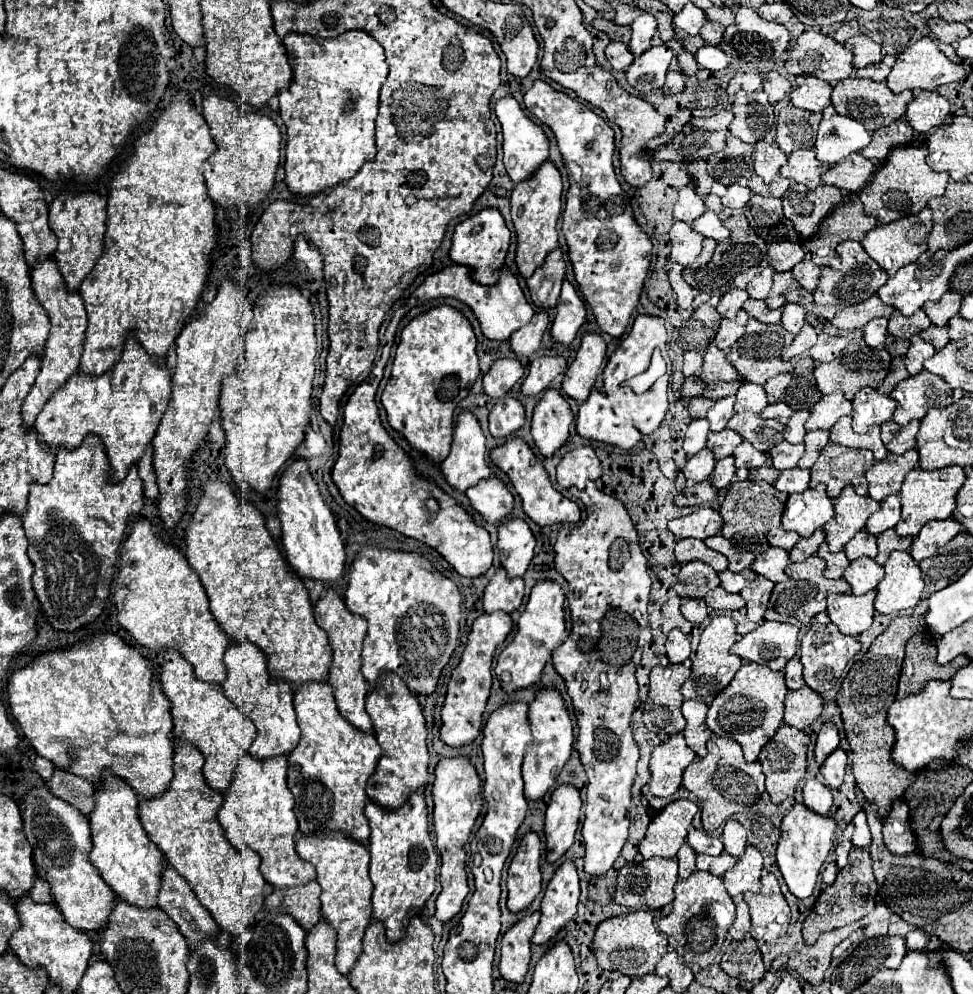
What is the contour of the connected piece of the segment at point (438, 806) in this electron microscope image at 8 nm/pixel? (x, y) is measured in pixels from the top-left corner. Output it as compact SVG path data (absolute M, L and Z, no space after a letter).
M455 756L455 758L441 758L437 762L431 796L435 802L433 830L435 830L437 850L441 854L441 870L439 870L441 892L437 896L435 916L441 922L449 922L463 908L463 900L469 892L467 874L465 874L465 842L467 842L467 838L473 830L473 824L481 812L483 796L481 796L479 786L481 786L481 780L477 776L477 770L471 766L469 758Z

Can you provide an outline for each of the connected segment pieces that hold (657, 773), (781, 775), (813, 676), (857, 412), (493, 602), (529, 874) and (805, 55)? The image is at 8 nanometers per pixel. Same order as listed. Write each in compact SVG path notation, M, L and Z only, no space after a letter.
M683 734L669 736L667 742L659 744L651 754L651 794L669 798L681 784L683 770L693 762L695 752L685 744Z
M783 724L777 730L777 734L761 750L759 762L763 764L763 774L767 776L767 792L769 792L773 804L781 804L783 800L787 800L795 794L795 786L805 776L807 746L809 746L809 736L803 730L789 726L789 724Z
M813 624L805 636L801 638L799 646L799 658L803 664L803 678L809 688L813 688L817 694L823 694L831 688L835 688L837 680L841 678L847 662L861 650L861 642L855 636L841 634L835 624Z
M861 388L853 398L853 430L863 434L873 424L883 424L893 418L897 402L891 396L879 394L873 388Z
M497 568L497 572L493 574L491 582L483 592L485 612L503 610L511 614L521 606L521 600L525 594L523 590L525 590L523 578L509 578L507 572L503 572L503 568Z
M529 830L521 838L519 850L515 852L509 864L507 906L511 912L519 912L527 908L533 902L533 898L539 894L541 890L539 856L541 856L541 840L533 830Z
M809 30L789 50L785 72L815 76L829 84L845 80L853 72L853 52L835 38Z

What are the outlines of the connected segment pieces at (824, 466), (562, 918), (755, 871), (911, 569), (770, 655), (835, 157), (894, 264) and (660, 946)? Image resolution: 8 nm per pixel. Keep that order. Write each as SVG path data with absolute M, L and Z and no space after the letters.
M829 442L811 468L811 486L825 484L827 496L837 498L847 484L853 484L859 496L867 496L865 472L873 462L871 450L855 450Z
M571 860L563 862L547 884L541 900L541 922L535 928L533 944L551 940L577 912L579 904L579 878Z
M747 846L745 854L737 858L737 864L723 874L725 888L731 896L743 892L759 892L761 890L761 870L763 870L763 856L755 846Z
M891 552L885 562L885 578L877 586L875 610L881 614L893 614L917 606L923 594L925 582L921 568L915 564L909 552Z
M763 622L753 632L741 636L731 652L747 662L767 664L771 670L783 670L797 652L799 628L785 622Z
M833 114L831 118L823 118L819 124L815 154L821 162L833 166L845 160L851 152L863 150L869 142L871 134L861 122L849 116Z
M925 208L915 216L907 216L907 218L899 218L895 222L889 224L877 224L873 230L869 230L865 234L865 238L861 240L861 246L867 250L867 254L889 274L893 276L901 266L911 264L919 258L919 254L923 254L927 250L927 238L931 232L931 210Z
M635 910L601 922L597 926L593 946L597 962L603 970L615 970L629 978L637 978L643 974L651 974L661 956L667 954L667 936L653 926L653 912Z

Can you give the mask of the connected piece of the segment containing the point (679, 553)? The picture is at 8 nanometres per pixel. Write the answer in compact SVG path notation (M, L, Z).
M683 538L683 540L679 540L677 546L675 546L675 558L681 564L699 560L699 562L705 562L705 564L713 566L717 572L727 570L727 564L729 564L727 558L721 552L715 552L715 550L707 548L705 542L697 540L697 538Z

